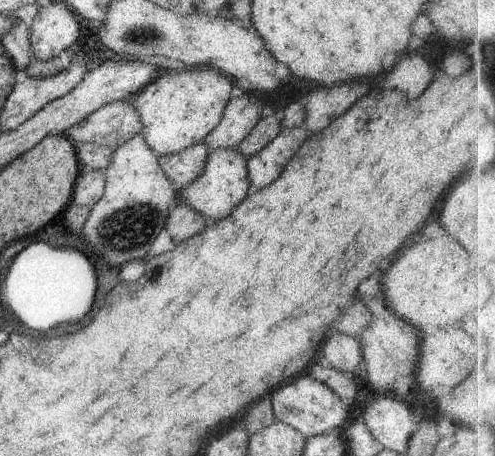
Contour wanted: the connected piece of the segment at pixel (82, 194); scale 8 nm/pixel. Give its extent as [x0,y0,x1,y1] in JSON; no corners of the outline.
[71,166,105,209]

